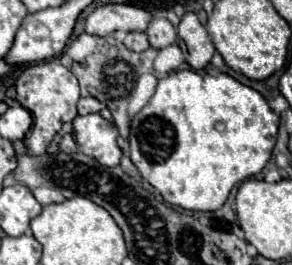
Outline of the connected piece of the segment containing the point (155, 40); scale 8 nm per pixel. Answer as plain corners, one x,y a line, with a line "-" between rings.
152,18
150,26
146,30
146,36
148,36
150,46
156,50
166,48
176,42
176,30
166,18

